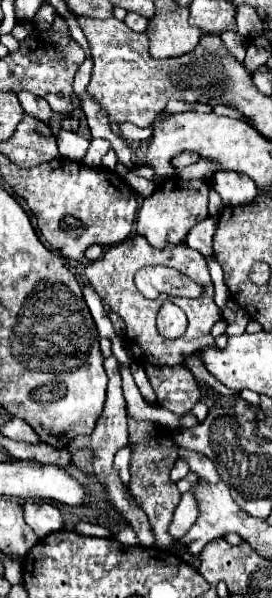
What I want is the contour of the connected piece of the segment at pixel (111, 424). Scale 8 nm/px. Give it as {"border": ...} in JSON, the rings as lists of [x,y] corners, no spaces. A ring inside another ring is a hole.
{"border":[[[111,354],[105,358],[105,372],[109,376],[109,386],[107,386],[107,402],[105,402],[105,408],[103,408],[103,414],[93,430],[93,434],[89,436],[75,436],[71,442],[69,442],[69,450],[81,450],[81,448],[87,448],[93,452],[93,470],[95,470],[95,476],[99,478],[99,482],[105,486],[105,492],[107,492],[107,500],[115,506],[117,512],[121,512],[125,516],[125,520],[129,522],[129,526],[133,526],[133,530],[137,532],[139,536],[139,542],[141,546],[155,546],[155,538],[153,538],[153,532],[151,532],[151,526],[149,526],[149,520],[145,518],[145,512],[139,508],[139,506],[131,506],[127,500],[125,500],[125,486],[121,484],[119,480],[119,474],[117,470],[113,468],[113,456],[119,448],[123,448],[127,444],[127,414],[125,414],[125,398],[123,398],[123,392],[121,392],[121,374],[119,374],[119,362],[117,358]]]}

